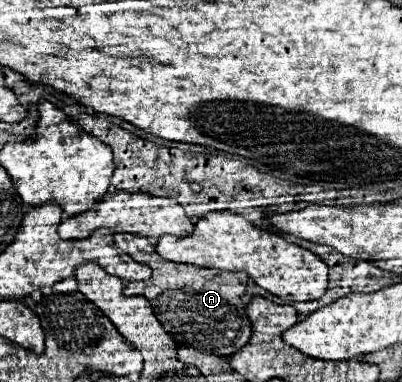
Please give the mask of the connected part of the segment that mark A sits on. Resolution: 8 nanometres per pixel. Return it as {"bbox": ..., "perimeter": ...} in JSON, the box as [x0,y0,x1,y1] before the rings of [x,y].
{"bbox":[113,233,251,357],"perimeter":[[[115,233],[113,241],[119,249],[131,255],[135,261],[153,269],[147,281],[133,281],[123,287],[125,295],[143,295],[151,301],[153,311],[165,331],[179,347],[193,347],[199,351],[229,357],[237,353],[251,337],[251,323],[245,313],[241,295],[247,287],[247,273],[243,271],[215,271],[203,267],[191,267],[183,263],[169,263],[161,259],[147,237],[131,233]]]}

